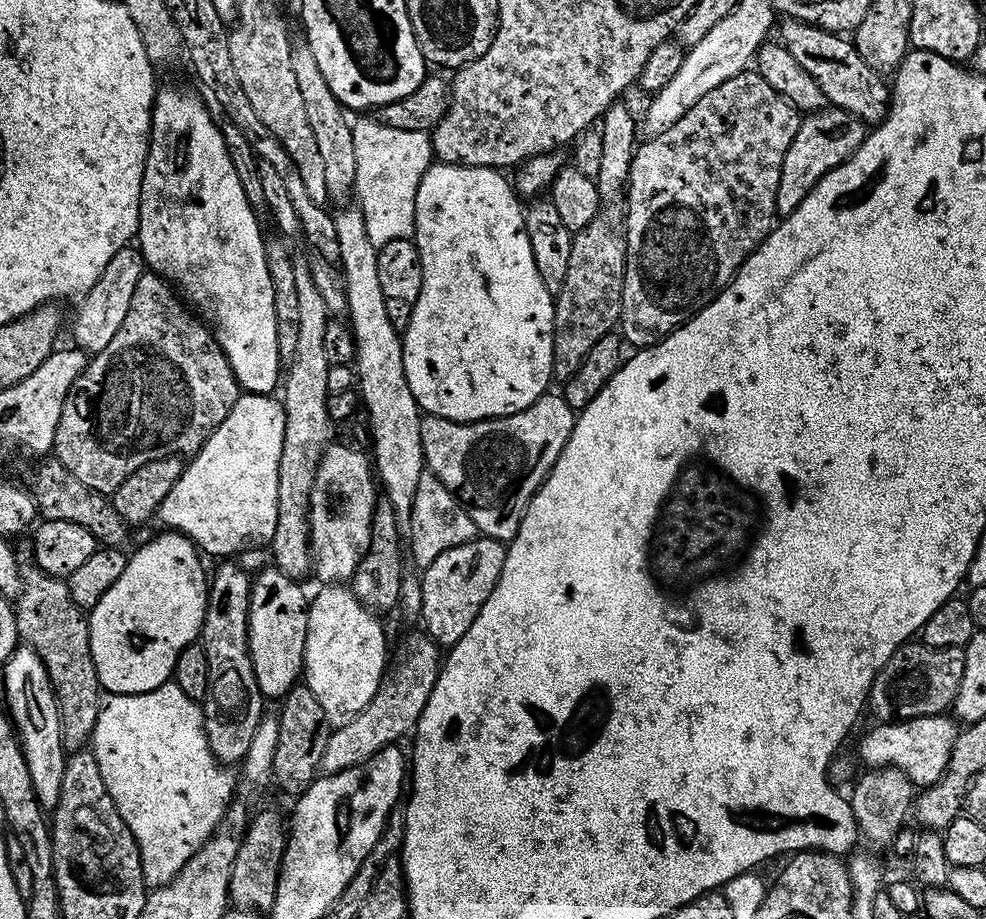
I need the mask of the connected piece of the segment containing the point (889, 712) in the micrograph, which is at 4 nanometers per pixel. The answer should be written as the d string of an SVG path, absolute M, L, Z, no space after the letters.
M909 642L900 648L890 662L876 675L872 690L868 694L867 711L872 711L874 719L880 726L891 726L905 720L917 720L927 716L942 716L948 707L957 703L960 684L964 680L964 653L958 648L934 648L927 642Z

